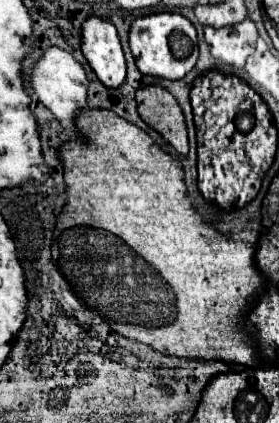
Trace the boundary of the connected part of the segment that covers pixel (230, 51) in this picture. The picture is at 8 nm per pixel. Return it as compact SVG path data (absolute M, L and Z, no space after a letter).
M246 16L242 24L234 24L230 28L206 28L204 36L210 44L210 52L214 58L230 66L242 68L246 58L254 52L258 30L250 16Z

